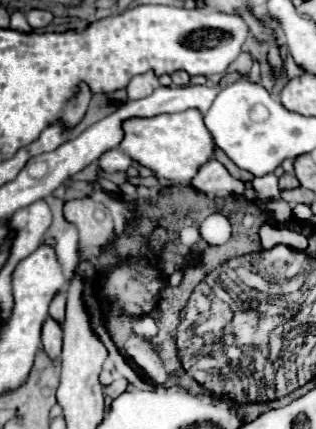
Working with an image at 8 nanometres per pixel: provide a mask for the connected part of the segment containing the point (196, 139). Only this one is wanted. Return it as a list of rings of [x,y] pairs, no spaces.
[[[193,109],[173,115],[127,119],[123,121],[123,133],[125,137],[119,147],[133,161],[171,183],[189,183],[197,173],[197,167],[201,167],[201,163],[207,163],[213,157],[213,139],[203,123],[203,115]]]

